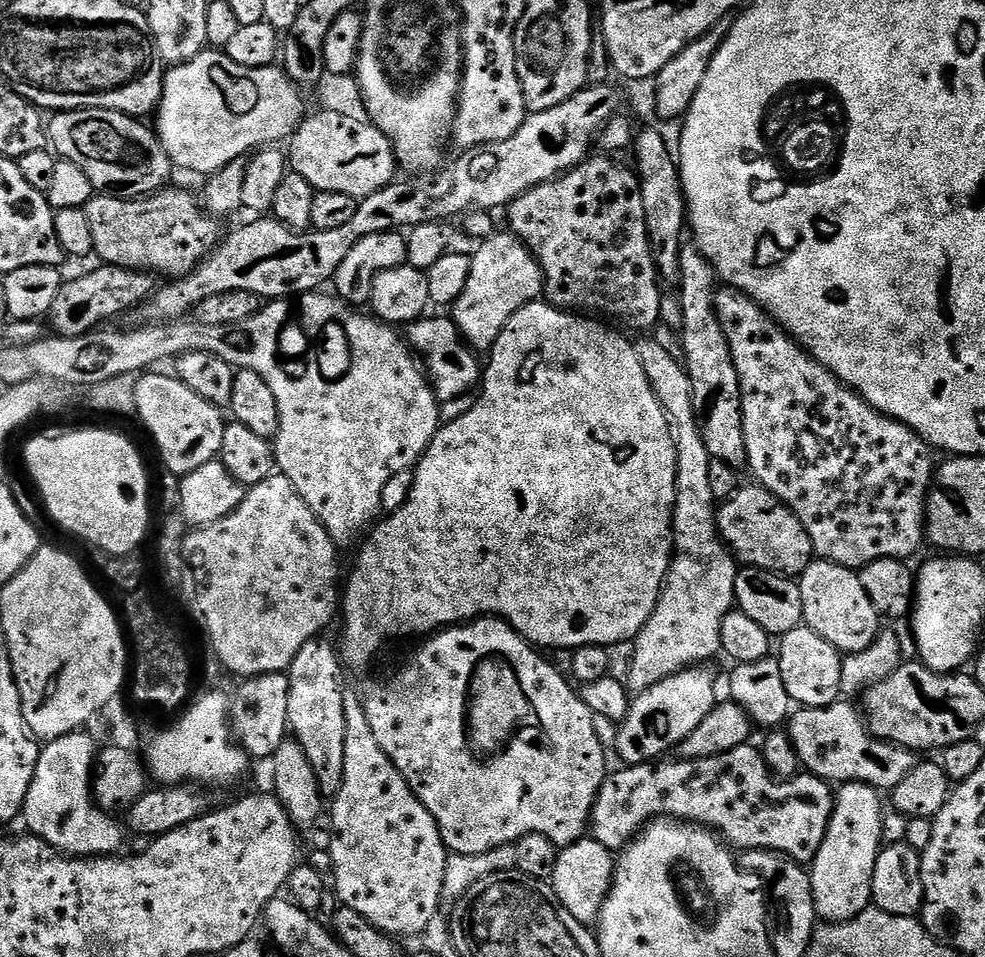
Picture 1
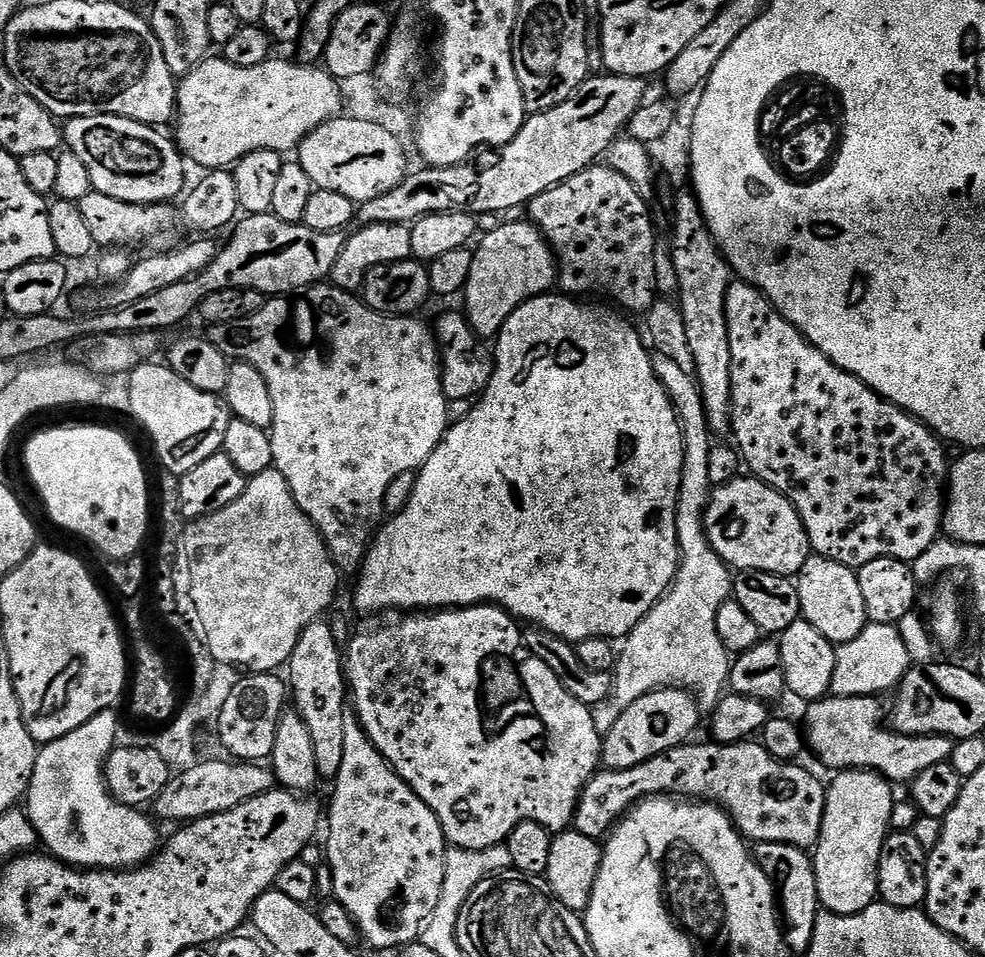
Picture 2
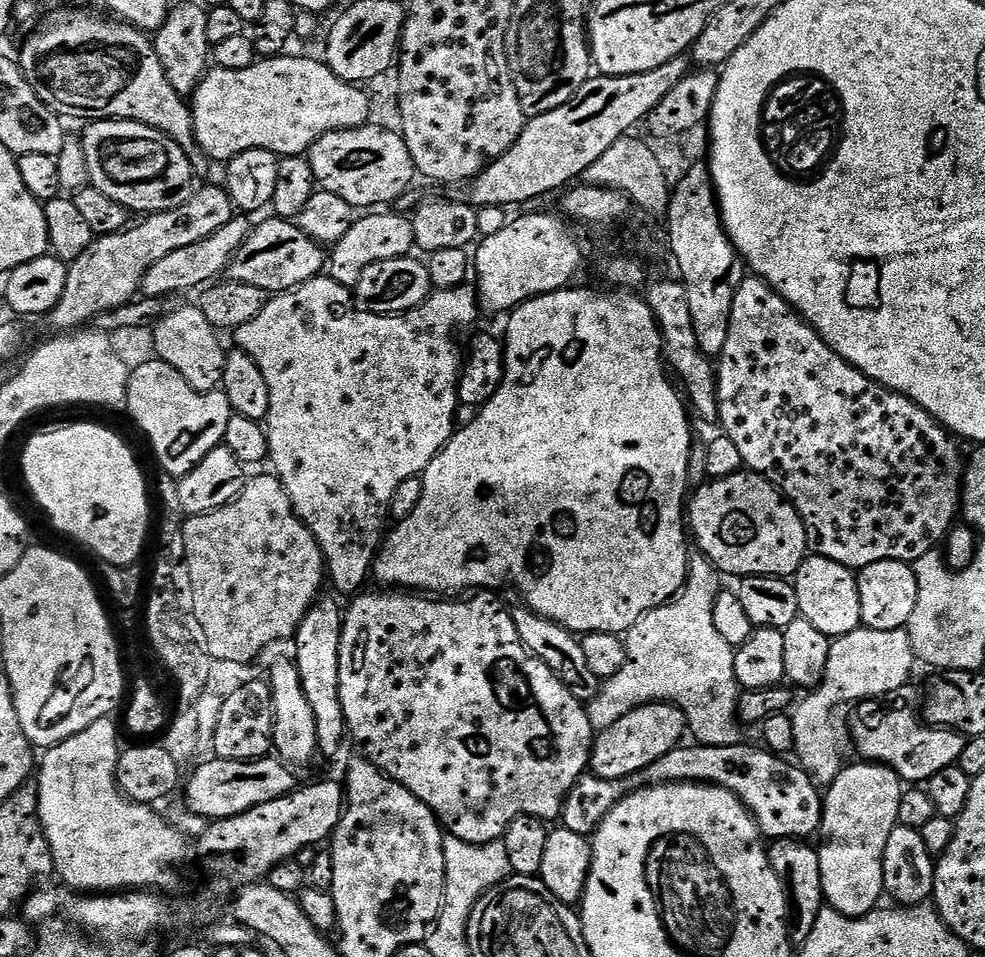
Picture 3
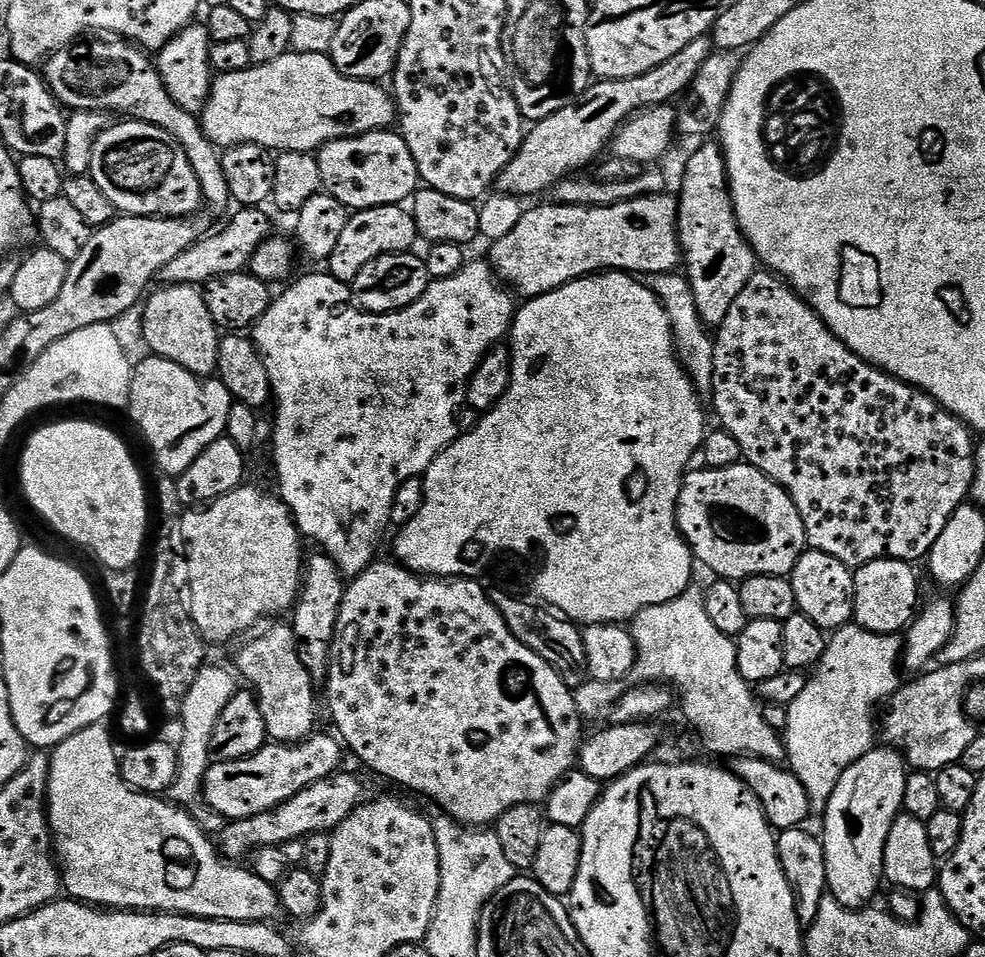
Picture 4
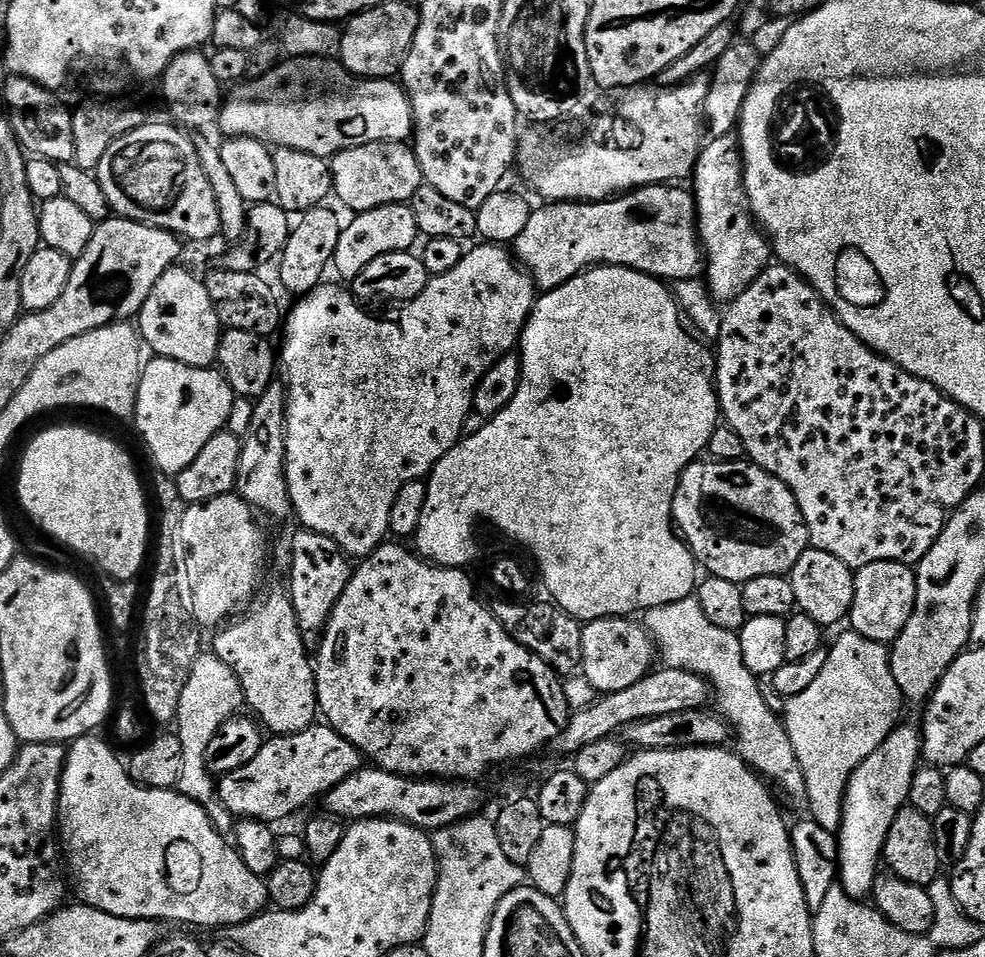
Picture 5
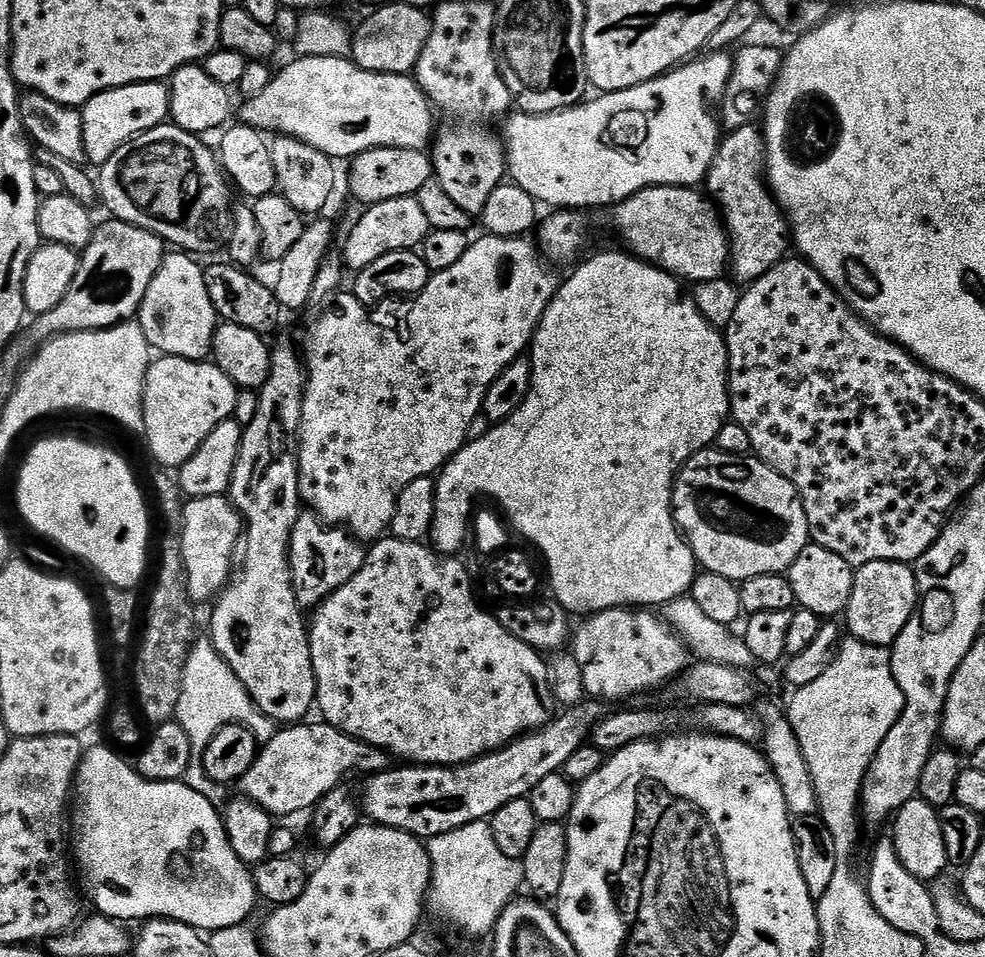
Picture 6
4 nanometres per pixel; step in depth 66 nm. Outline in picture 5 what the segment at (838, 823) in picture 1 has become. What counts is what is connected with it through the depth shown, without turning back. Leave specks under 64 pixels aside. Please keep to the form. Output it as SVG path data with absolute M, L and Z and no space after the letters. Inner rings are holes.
M898 726L886 742L854 770L844 795L842 822L838 833L838 883L854 898L864 898L875 888L876 871L882 868L886 834L890 822L908 804L910 778L922 760L922 732L919 727Z

